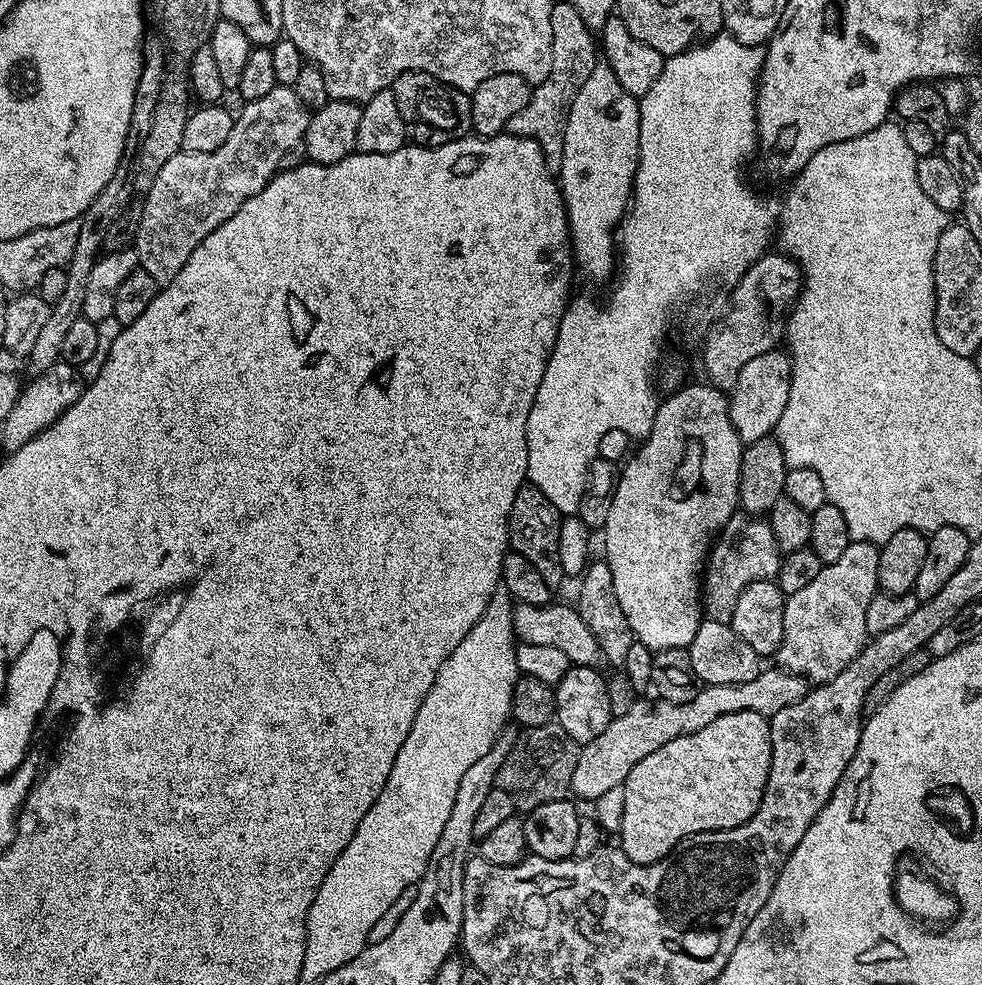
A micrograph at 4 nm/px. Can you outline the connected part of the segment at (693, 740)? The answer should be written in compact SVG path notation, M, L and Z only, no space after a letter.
M757 712L722 714L694 734L666 742L642 758L624 779L626 807L618 847L635 864L666 858L688 836L742 826L758 810L770 774L769 717Z

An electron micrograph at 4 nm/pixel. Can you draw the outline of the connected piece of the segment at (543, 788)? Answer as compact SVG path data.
M555 722L527 729L497 770L496 787L511 794L517 809L524 814L542 806L542 802L563 800L572 791L574 766L578 766L580 749L581 745L576 744L574 738L570 738L570 734Z

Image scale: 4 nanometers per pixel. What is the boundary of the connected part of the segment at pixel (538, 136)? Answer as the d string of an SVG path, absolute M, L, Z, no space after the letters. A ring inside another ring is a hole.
M556 2L550 14L550 31L554 33L554 62L550 62L550 78L546 82L535 85L530 102L510 118L506 132L509 136L521 136L538 142L548 164L548 171L559 173L562 166L562 150L564 149L564 127L568 121L568 111L582 90L582 82L590 78L590 70L598 62L598 40L593 29L586 26L582 14L567 2ZM597 52L597 56L596 56Z

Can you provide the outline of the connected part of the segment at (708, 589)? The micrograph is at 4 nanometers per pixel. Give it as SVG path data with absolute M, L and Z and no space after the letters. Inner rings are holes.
M751 514L731 516L716 537L702 573L703 615L714 622L731 624L742 590L746 590L750 582L775 580L781 559L780 541L767 519Z

